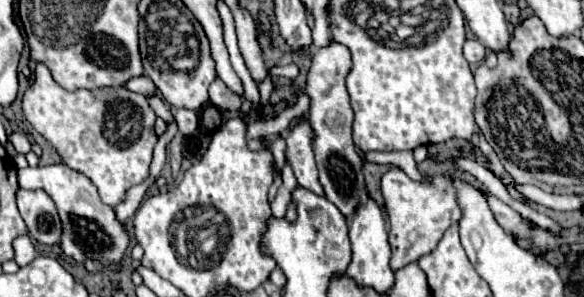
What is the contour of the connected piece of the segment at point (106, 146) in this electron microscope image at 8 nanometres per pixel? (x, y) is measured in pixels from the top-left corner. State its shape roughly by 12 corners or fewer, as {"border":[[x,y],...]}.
{"border":[[37,64],[23,114],[117,206],[157,116],[123,86],[69,92]]}

